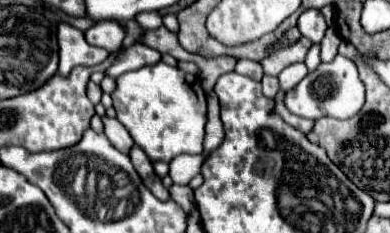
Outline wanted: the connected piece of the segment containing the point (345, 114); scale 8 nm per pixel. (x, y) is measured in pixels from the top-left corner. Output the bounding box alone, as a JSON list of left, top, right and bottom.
[284,55,364,119]

